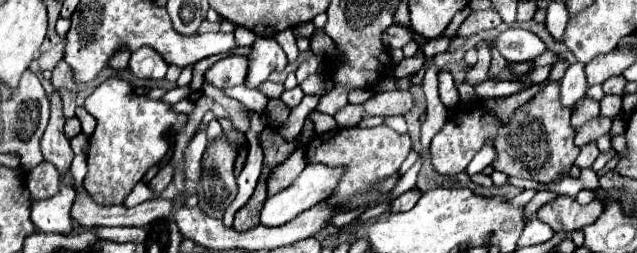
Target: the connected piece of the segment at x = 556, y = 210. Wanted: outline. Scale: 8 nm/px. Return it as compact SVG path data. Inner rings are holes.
M557 197L549 203L545 203L537 211L537 219L547 223L553 231L577 231L593 221L603 213L603 203L599 199L591 201L589 205L579 205L571 197Z

